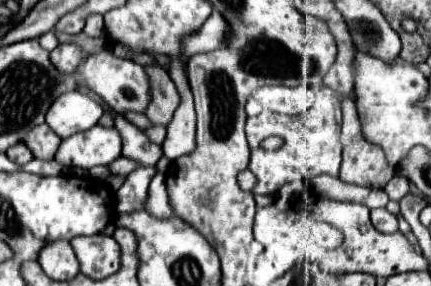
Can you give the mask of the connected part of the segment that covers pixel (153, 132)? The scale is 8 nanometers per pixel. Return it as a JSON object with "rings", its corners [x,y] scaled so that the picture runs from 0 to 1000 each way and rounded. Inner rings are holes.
{"rings":[[[353,437],[343,451],[329,451],[339,465],[339,479],[353,493],[353,500],[381,500],[381,479],[385,479],[385,444],[381,437]]]}

